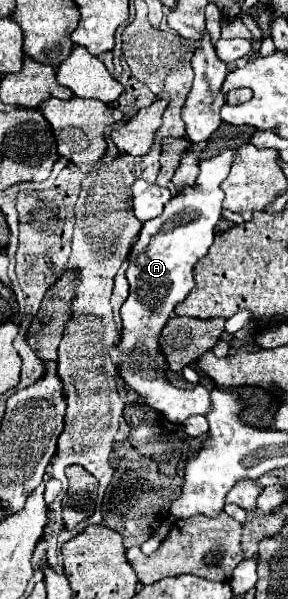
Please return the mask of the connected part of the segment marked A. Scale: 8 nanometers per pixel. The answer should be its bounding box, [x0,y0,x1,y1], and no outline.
[112,148,236,424]

